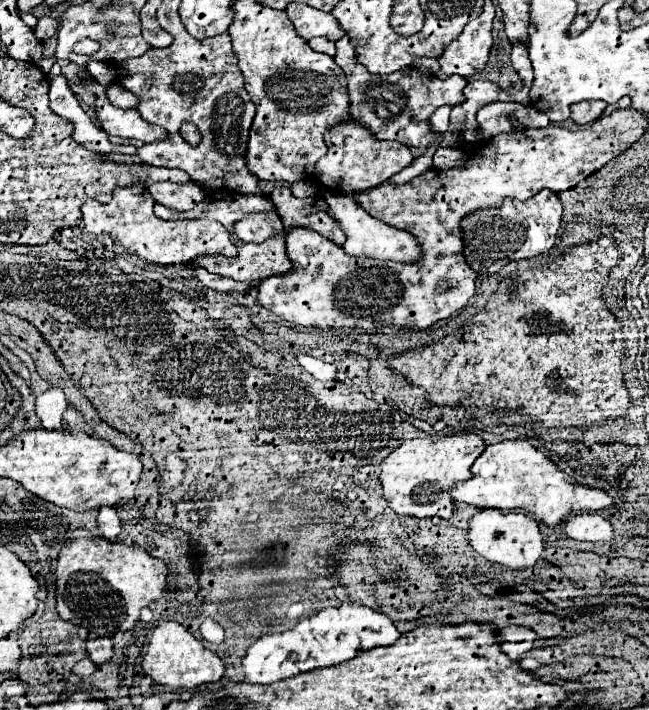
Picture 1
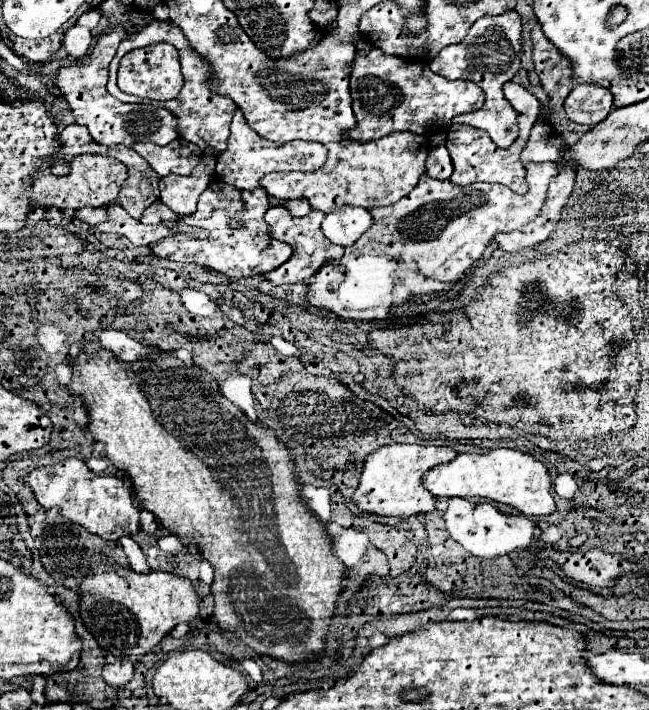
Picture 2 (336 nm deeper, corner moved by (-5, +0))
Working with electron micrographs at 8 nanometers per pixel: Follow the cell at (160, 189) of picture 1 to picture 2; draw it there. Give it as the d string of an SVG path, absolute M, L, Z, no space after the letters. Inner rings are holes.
M206 159L208 165L204 169L196 169L196 173L188 177L168 175L160 179L160 201L176 211L178 215L192 215L196 211L196 203L200 193L208 187L208 173L214 171L216 161Z

